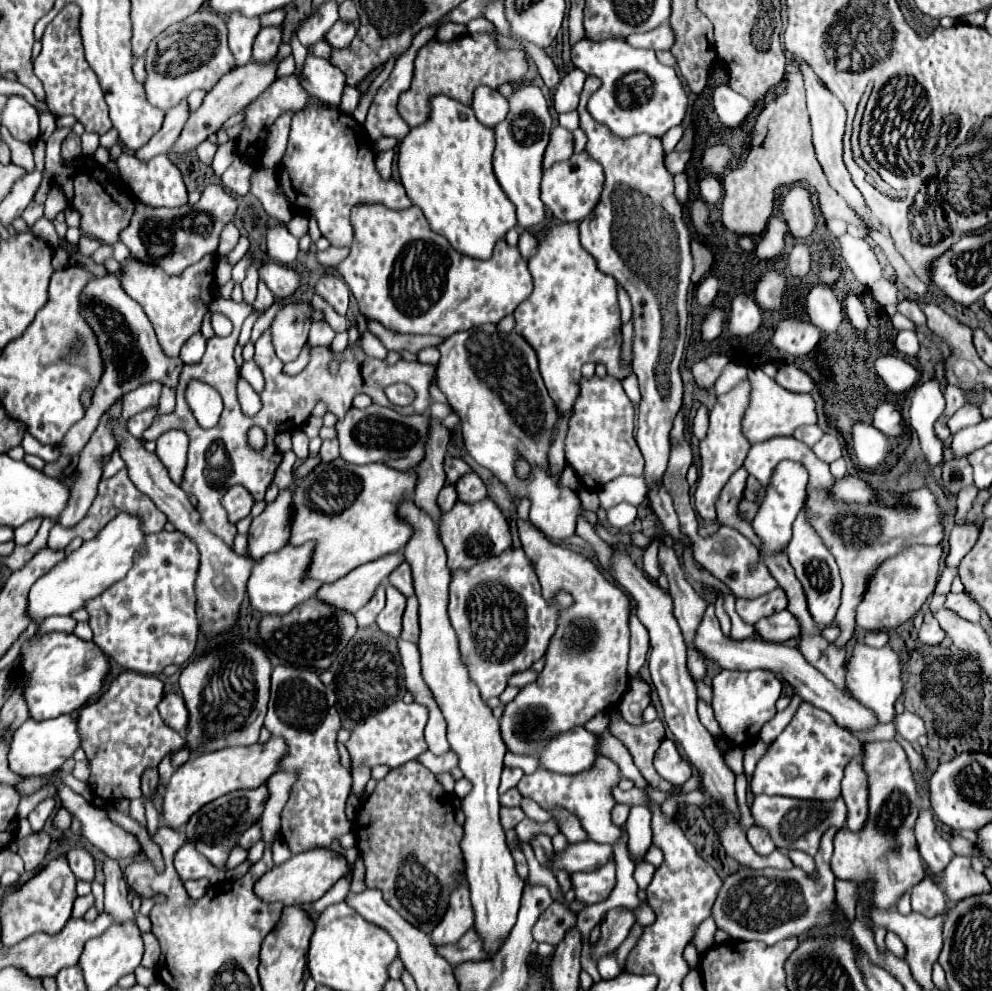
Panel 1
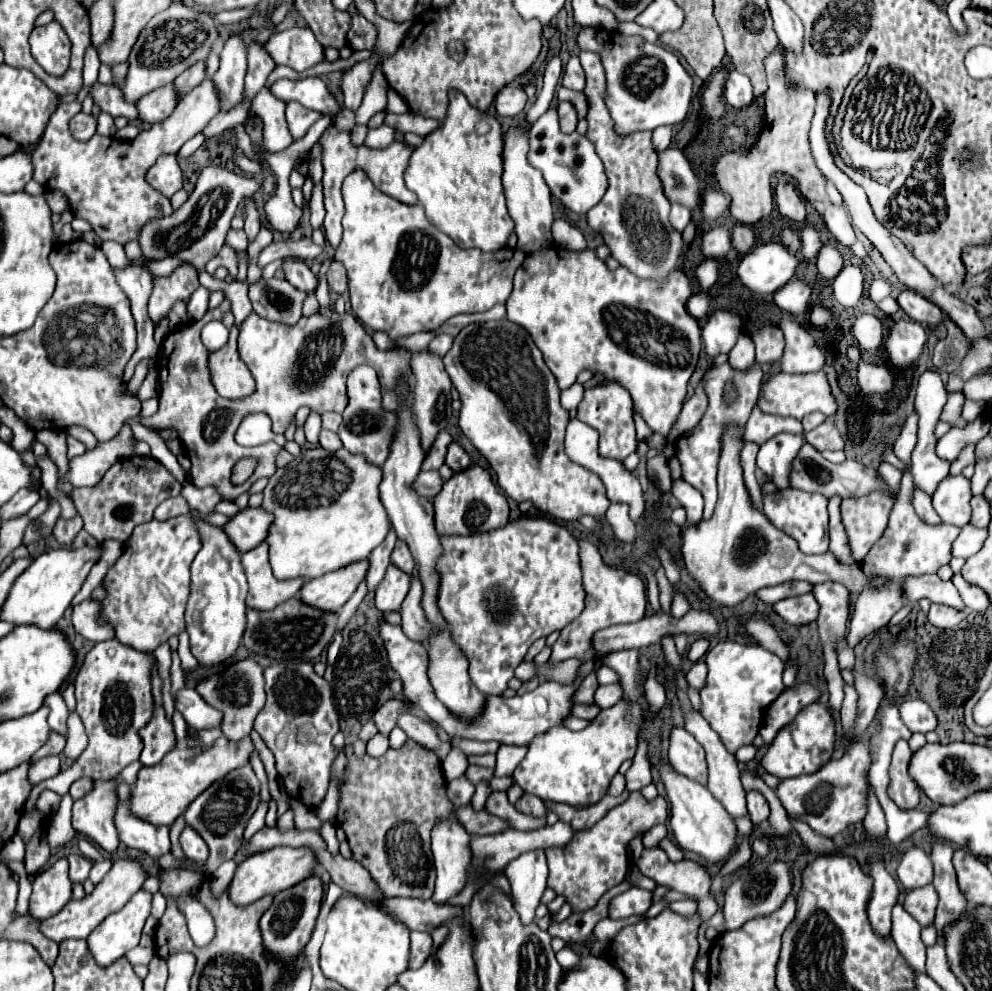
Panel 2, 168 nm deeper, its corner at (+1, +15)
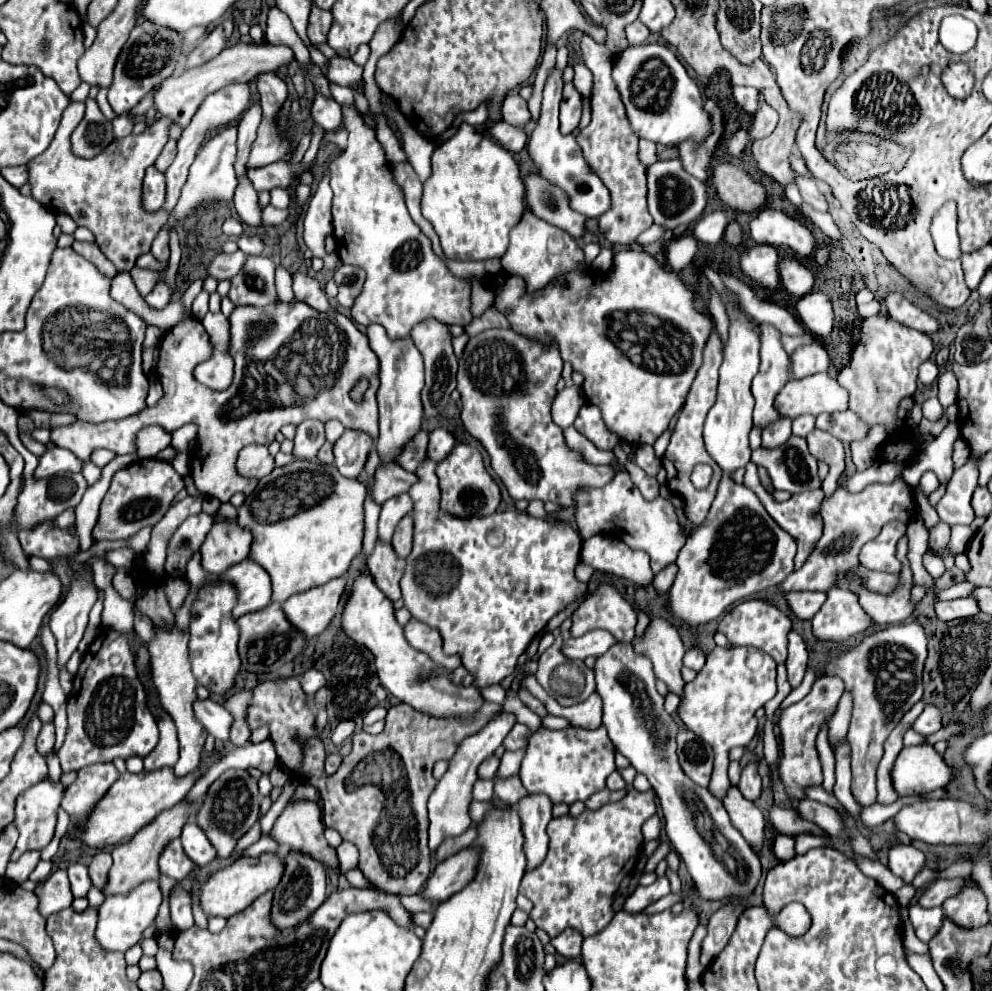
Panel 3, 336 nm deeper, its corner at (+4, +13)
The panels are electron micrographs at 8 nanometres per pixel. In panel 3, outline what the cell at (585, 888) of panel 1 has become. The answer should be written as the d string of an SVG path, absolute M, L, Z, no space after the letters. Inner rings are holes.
M629 790L619 802L599 810L583 810L579 816L559 816L547 826L551 838L545 860L535 870L525 870L519 894L533 902L529 918L551 938L565 928L575 928L583 936L597 934L613 918L613 896L623 878L635 870L641 854L641 826L657 812L655 790Z

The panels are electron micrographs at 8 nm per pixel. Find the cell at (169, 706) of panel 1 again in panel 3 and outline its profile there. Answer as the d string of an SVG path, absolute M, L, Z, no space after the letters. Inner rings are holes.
M199 700L195 702L195 714L199 714L199 722L203 722L205 730L215 736L217 740L227 740L229 730L233 724L233 716L229 710L217 702L209 700Z

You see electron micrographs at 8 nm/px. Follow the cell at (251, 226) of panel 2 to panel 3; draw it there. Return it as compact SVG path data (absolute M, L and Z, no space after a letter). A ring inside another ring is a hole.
M253 102L253 104L247 108L247 114L243 114L241 124L239 124L239 154L237 154L237 162L235 162L237 178L245 176L245 172L247 172L247 168L245 168L247 150L249 150L251 142L255 140L259 122L261 122L261 106L259 106L257 102Z

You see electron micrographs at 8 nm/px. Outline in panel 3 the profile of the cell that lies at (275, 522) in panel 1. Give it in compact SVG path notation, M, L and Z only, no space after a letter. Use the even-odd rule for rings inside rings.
M215 522L213 528L209 530L205 542L201 544L199 552L201 552L201 566L205 572L213 574L213 576L219 576L223 574L223 570L243 562L247 556L249 556L249 546L251 546L251 534L243 528L237 526L237 522Z

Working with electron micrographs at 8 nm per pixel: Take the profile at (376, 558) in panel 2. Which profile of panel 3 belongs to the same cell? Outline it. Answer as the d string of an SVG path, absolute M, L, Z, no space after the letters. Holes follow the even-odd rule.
M399 494L391 500L387 500L381 506L381 516L379 516L379 538L383 542L391 542L391 534L397 526L397 522L413 510L413 502L409 494Z

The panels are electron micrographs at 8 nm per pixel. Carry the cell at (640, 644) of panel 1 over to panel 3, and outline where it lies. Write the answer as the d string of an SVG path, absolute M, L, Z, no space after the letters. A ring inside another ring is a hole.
M619 642L597 656L595 680L597 692L603 698L603 726L607 728L609 740L637 772L647 776L657 792L665 816L667 838L687 864L699 898L721 902L747 900L761 880L761 862L751 846L747 846L741 832L731 824L723 802L711 798L707 788L691 782L681 770L675 752L679 726L663 708L663 696L655 688L651 662L635 654L631 642Z

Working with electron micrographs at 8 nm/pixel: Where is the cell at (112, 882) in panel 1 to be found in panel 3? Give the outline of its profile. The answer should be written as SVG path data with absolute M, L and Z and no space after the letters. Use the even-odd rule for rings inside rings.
M111 762L103 764L91 764L77 772L77 780L65 790L61 808L71 816L73 824L79 824L89 810L93 810L93 804L103 798L107 788L119 778L117 768Z

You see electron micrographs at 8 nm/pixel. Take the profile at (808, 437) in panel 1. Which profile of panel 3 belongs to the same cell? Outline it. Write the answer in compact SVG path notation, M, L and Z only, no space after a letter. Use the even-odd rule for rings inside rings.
M797 416L793 420L793 434L807 436L815 428L815 416Z

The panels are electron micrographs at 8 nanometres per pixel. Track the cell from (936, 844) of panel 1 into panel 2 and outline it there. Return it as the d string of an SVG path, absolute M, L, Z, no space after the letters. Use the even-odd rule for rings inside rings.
M934 840L932 844L932 864L934 864L934 882L932 886L938 892L938 908L936 908L936 920L934 926L938 930L938 940L942 940L942 928L962 912L968 910L968 902L962 896L958 882L956 882L956 872L952 866L952 844L946 840Z

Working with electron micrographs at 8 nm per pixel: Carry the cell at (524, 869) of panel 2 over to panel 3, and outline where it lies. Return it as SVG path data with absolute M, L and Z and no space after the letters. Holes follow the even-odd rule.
M527 794L519 800L519 814L523 822L523 836L525 836L525 854L527 854L527 868L539 866L547 854L549 836L545 832L551 814L551 800L545 794Z

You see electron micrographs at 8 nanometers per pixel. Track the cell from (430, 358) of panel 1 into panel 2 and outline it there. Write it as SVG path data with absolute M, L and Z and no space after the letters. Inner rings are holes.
M440 334L440 336L436 336L432 342L430 342L430 346L428 346L428 350L430 352L434 352L436 356L444 356L448 350L450 350L450 346L452 346L452 336L448 336L448 334Z

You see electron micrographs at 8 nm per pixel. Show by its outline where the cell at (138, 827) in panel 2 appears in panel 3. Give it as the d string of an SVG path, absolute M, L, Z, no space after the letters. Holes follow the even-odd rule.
M177 840L177 842L171 842L171 846L167 846L167 850L163 850L163 854L159 858L159 868L161 868L161 872L165 872L167 876L171 876L173 880L179 882L191 874L191 870L195 868L195 862L185 854L181 840Z

